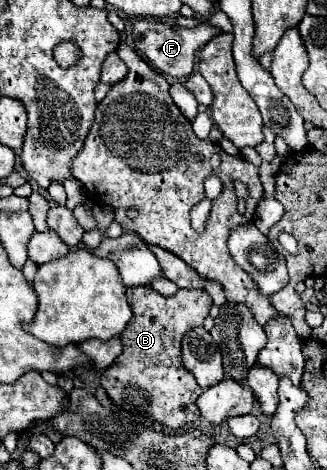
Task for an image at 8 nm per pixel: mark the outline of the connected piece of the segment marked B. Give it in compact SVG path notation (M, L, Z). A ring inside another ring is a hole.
M127 288L127 300L133 310L133 318L127 328L121 332L123 352L117 360L101 374L101 386L105 388L109 400L127 412L147 414L149 420L159 422L171 430L179 430L187 424L199 420L197 398L203 392L195 382L193 374L185 370L181 362L181 338L187 330L195 326L203 326L203 320L209 314L209 294L205 290L177 290L173 296L161 296L153 288Z

